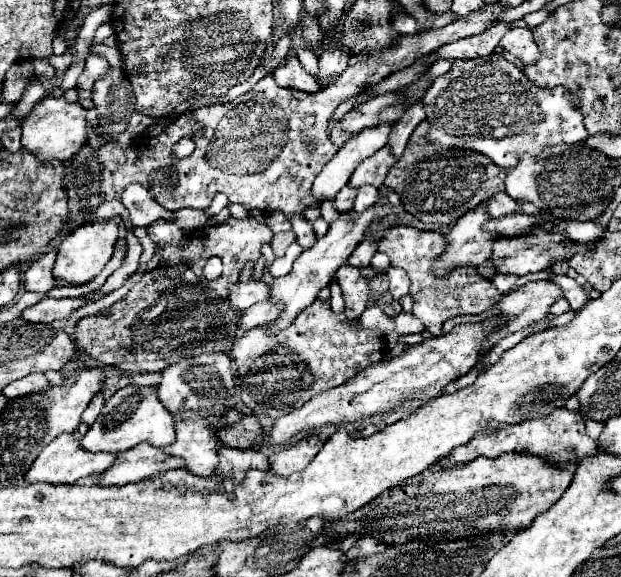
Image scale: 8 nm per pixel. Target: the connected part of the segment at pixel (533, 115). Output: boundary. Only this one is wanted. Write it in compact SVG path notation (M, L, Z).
M492 52L490 56L456 60L446 74L438 76L432 82L432 86L426 90L422 98L422 104L424 104L426 120L430 124L428 140L434 146L480 152L500 168L516 166L520 154L524 152L538 156L546 146L576 144L588 138L588 132L584 130L582 114L578 110L578 100L570 96L566 88L552 88L552 90L536 88L514 62L508 62L498 52Z

